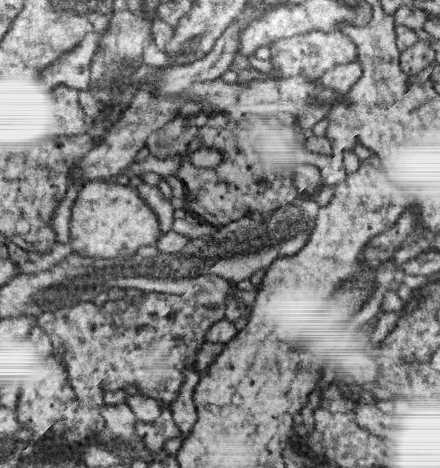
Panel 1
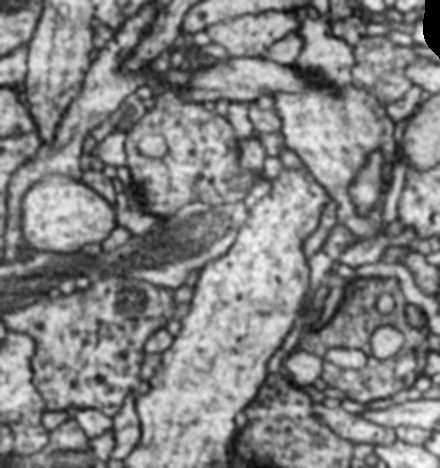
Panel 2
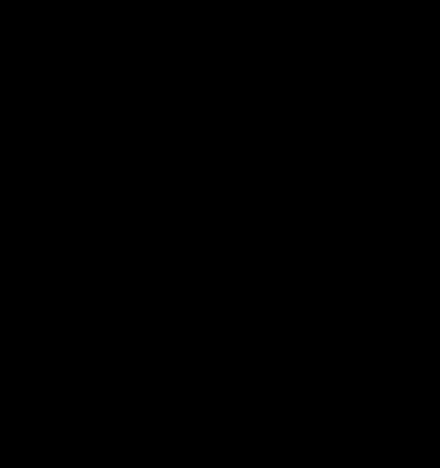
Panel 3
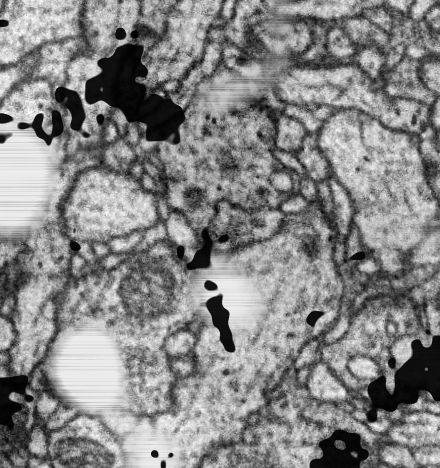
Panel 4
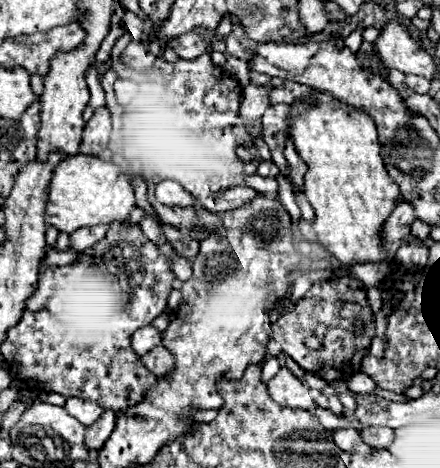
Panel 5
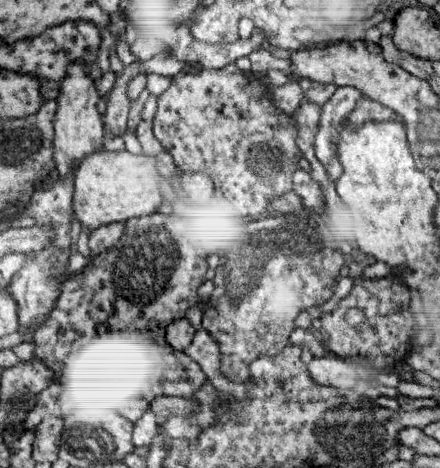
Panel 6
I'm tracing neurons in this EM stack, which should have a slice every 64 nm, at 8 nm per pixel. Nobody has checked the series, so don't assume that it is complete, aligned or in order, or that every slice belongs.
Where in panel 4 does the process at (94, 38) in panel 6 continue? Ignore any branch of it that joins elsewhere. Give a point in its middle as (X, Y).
(53, 58)

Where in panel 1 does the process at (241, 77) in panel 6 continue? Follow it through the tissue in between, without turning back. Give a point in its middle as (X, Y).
(255, 181)

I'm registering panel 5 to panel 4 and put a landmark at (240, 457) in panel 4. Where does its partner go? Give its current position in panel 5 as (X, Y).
(198, 454)

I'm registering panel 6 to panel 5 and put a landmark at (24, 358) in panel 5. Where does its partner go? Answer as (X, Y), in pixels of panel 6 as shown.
(60, 359)

